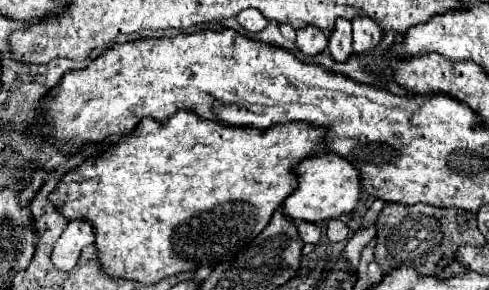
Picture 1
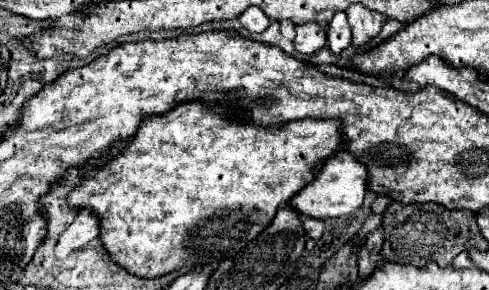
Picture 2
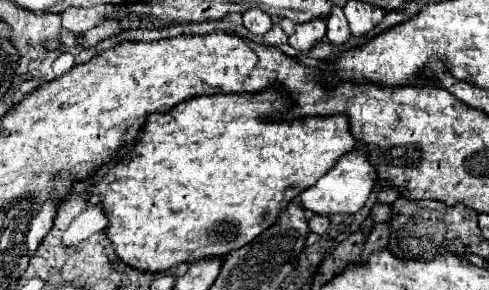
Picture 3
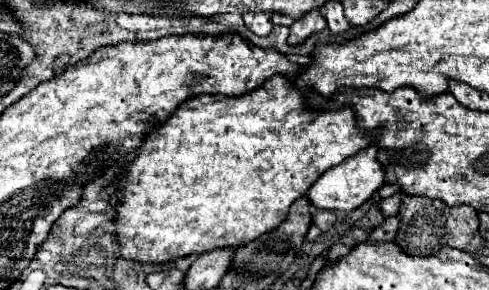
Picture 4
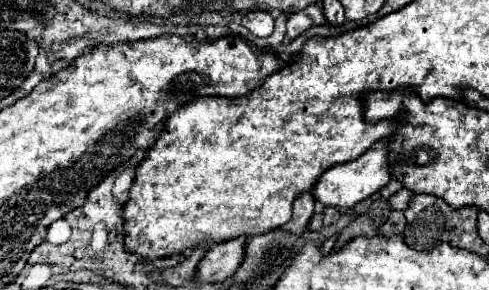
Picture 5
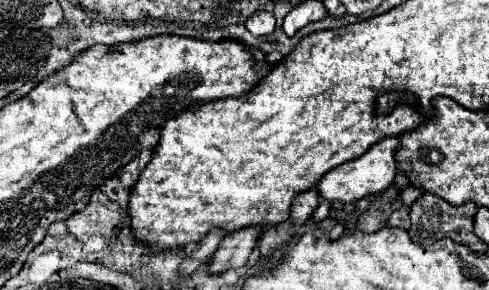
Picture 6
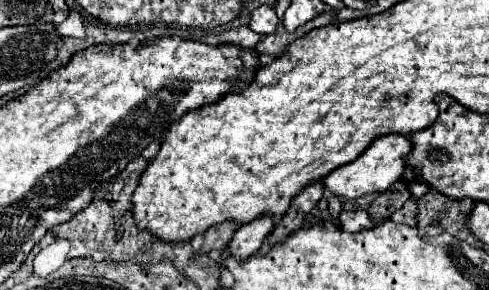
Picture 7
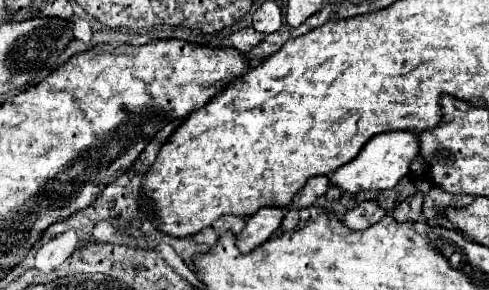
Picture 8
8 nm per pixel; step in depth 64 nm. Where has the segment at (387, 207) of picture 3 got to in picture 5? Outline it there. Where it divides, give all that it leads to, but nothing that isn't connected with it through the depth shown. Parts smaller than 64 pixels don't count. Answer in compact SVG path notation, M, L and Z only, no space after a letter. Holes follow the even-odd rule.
M402 188L400 192L396 192L396 194L390 198L390 206L392 206L394 210L404 210L412 198L414 198L414 192L408 190L408 188Z

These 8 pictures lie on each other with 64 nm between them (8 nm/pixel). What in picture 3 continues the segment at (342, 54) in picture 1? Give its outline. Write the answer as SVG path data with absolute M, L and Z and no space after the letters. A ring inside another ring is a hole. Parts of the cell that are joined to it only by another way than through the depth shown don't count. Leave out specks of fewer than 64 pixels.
M332 8L332 12L326 18L326 24L328 24L326 36L332 44L344 44L348 40L350 28L348 28L348 20L346 20L342 8Z

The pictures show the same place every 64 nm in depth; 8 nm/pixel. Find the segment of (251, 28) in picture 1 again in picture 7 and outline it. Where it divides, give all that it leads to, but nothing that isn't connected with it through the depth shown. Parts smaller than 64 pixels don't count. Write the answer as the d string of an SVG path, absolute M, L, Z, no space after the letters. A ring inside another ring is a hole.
M262 4L260 8L256 8L252 12L252 20L250 20L250 28L256 32L256 34L262 34L262 36L268 36L276 30L278 26L278 16L276 16L276 10L274 6L268 6L268 4Z

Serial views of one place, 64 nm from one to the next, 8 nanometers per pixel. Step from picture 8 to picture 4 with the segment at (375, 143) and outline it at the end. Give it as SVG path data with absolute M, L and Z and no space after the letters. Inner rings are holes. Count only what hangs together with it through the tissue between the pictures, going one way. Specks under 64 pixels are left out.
M370 144L356 156L346 158L342 164L324 172L324 176L320 176L320 180L316 180L316 184L308 190L308 200L322 210L350 212L350 210L358 208L362 202L366 202L380 186L384 186L384 174L386 172L384 172L382 164L378 162L378 146Z

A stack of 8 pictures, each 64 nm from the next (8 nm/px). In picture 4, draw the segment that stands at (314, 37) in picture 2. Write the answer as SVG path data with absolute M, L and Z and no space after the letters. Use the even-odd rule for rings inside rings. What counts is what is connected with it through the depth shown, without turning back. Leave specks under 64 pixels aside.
M308 12L308 16L302 16L300 20L294 20L294 24L290 26L290 36L288 36L288 44L300 44L302 40L306 40L310 34L320 32L326 28L326 20L320 12Z

